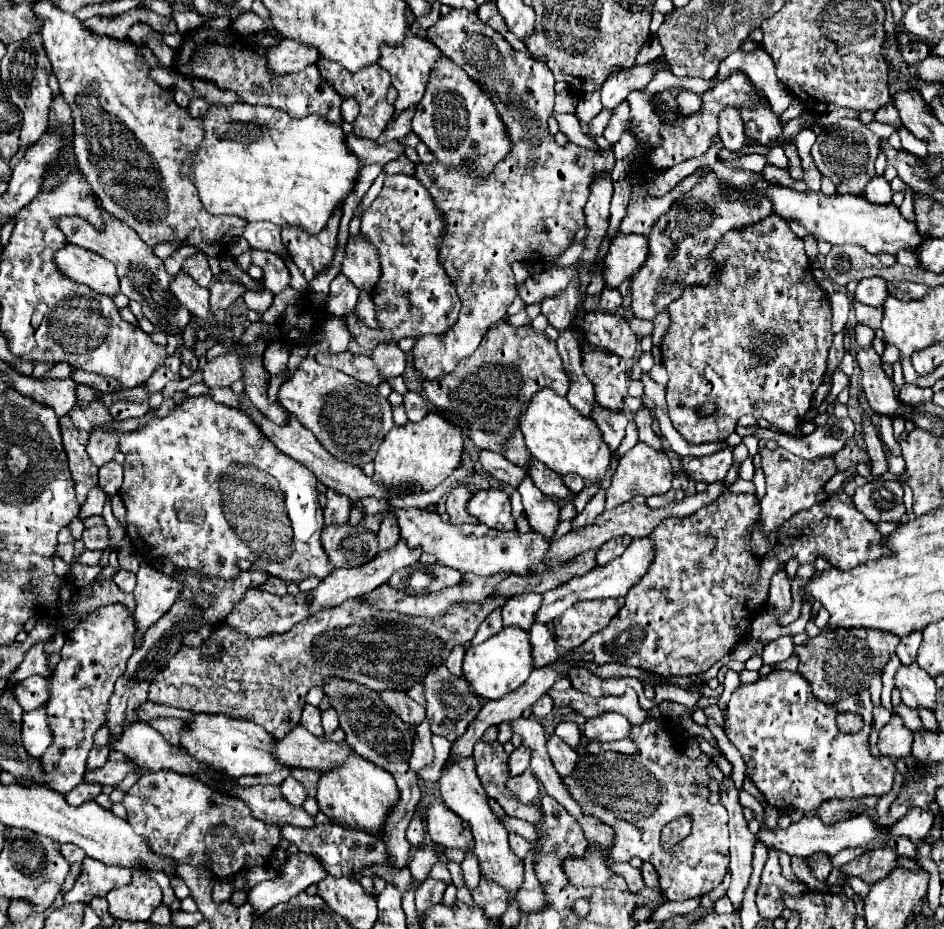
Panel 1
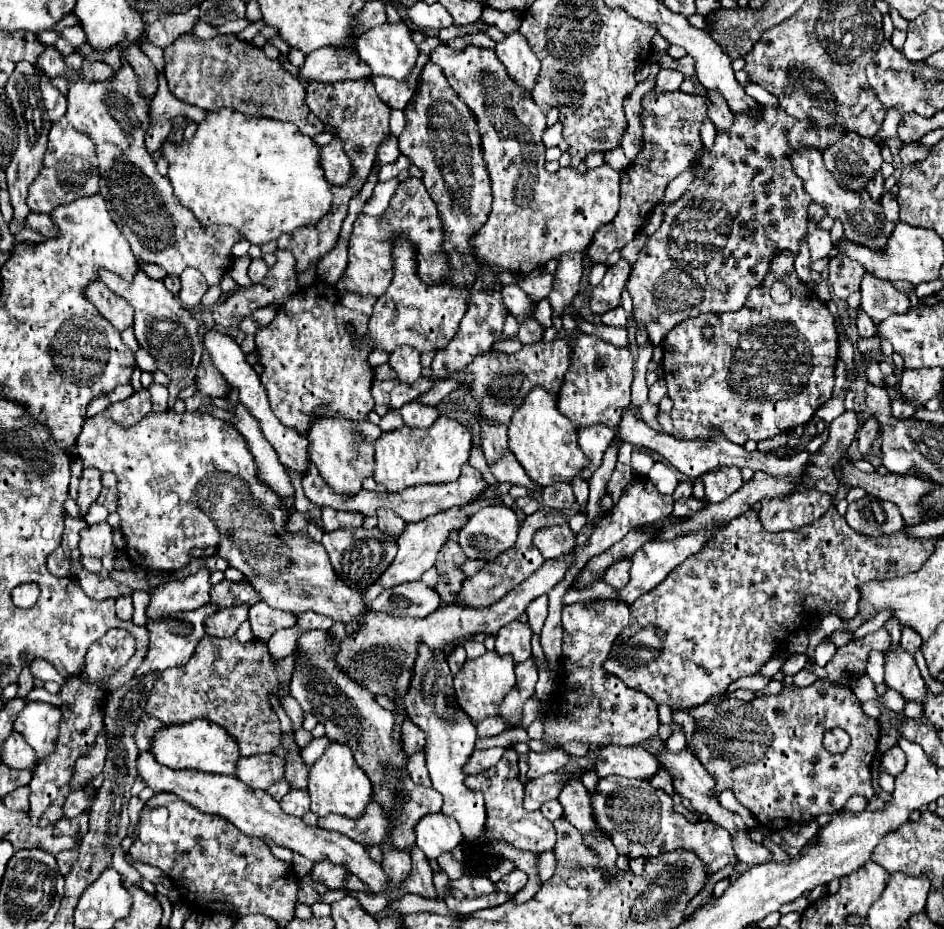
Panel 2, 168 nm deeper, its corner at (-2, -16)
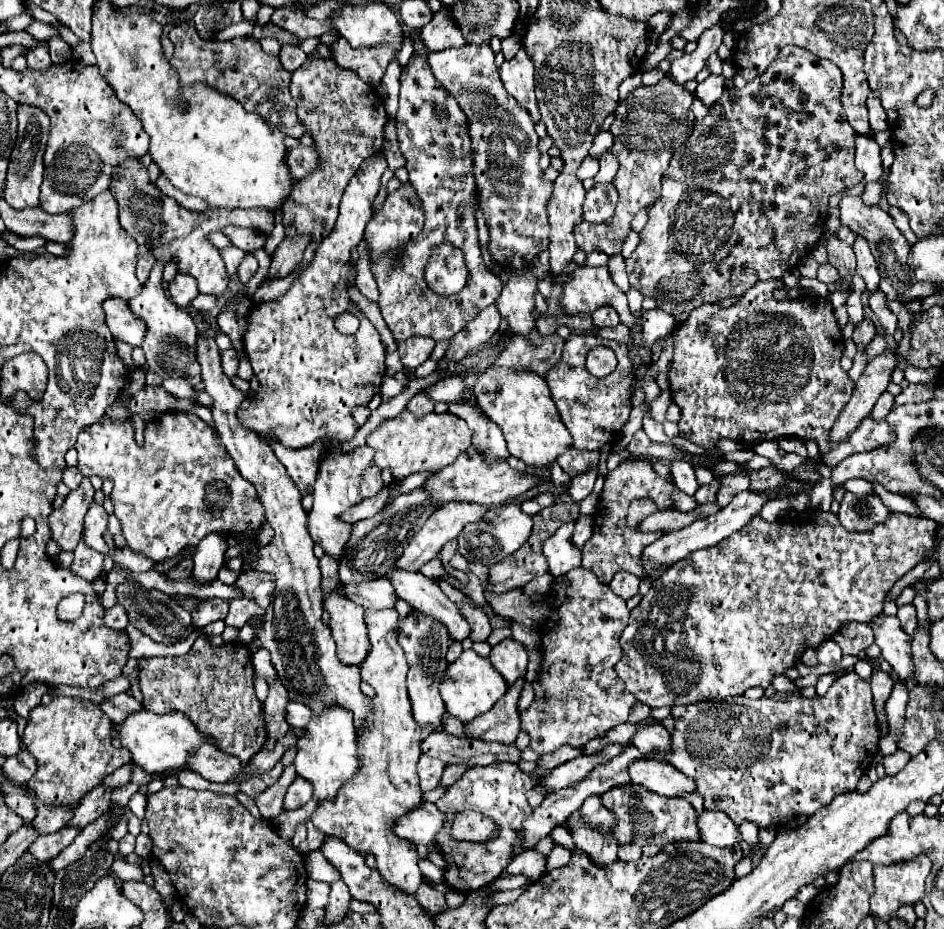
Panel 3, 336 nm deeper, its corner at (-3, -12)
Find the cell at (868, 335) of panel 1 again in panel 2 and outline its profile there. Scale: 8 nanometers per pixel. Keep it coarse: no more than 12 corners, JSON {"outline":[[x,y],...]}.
{"outline":[[870,361],[866,376],[870,383],[885,386],[879,364]]}

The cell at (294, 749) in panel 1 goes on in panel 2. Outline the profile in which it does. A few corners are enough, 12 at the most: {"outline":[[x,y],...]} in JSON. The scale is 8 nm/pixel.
{"outline":[[255,754],[237,762],[237,778],[265,790],[283,776],[283,758]]}

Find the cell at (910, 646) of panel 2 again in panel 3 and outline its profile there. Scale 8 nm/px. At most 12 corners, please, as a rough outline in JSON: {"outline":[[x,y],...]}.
{"outline":[[914,604],[900,606],[896,616],[912,638],[918,620]]}

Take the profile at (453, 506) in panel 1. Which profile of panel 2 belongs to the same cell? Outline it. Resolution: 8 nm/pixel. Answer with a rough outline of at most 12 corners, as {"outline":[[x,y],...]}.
{"outline":[[457,542],[439,552],[435,584],[443,604],[463,606],[457,600],[467,560]]}

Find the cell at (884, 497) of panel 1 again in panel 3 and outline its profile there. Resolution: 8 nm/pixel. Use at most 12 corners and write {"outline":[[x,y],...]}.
{"outline":[[844,494],[840,524],[868,532],[890,516],[878,494]]}

